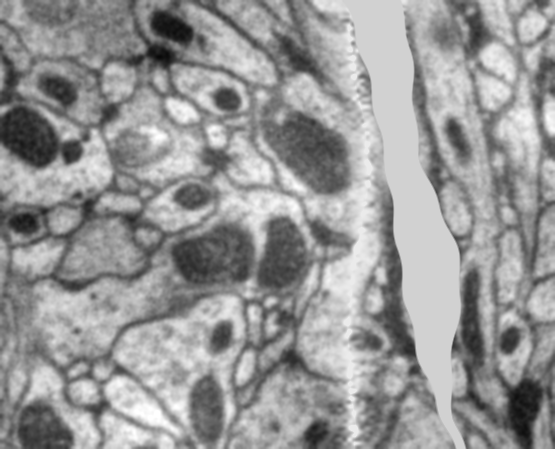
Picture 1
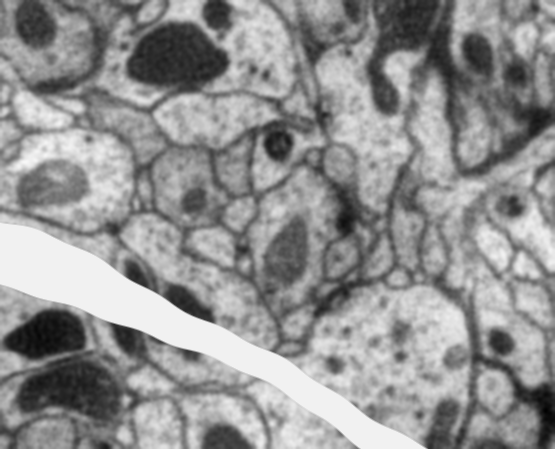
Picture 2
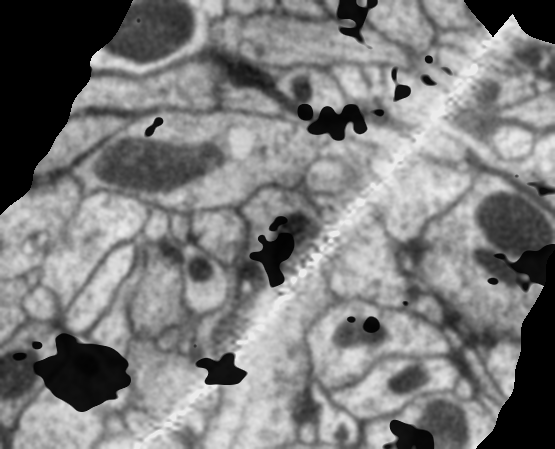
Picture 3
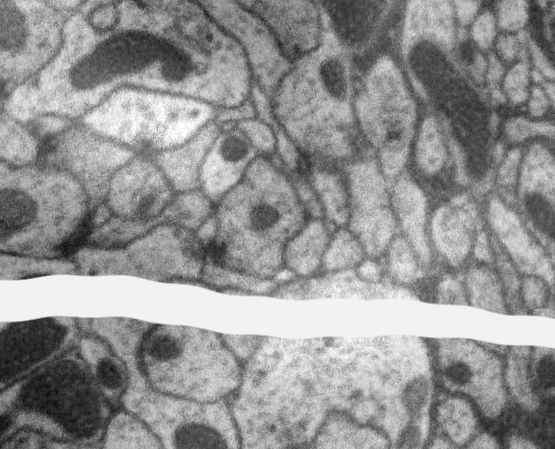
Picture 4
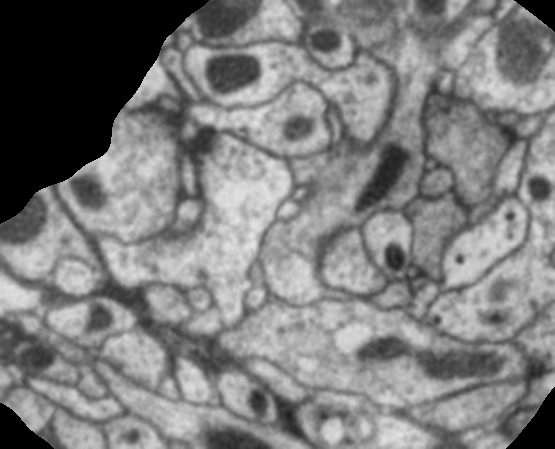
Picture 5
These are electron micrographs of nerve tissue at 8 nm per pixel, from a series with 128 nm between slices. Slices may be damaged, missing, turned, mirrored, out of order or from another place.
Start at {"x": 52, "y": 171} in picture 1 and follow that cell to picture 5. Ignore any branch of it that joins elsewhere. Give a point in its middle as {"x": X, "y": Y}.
{"x": 514, "y": 292}

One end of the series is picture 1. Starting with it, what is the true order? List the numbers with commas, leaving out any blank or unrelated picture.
1, 3, 5, 4, 2

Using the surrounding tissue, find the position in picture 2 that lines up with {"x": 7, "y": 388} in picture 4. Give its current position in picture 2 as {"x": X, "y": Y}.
{"x": 27, "y": 376}

